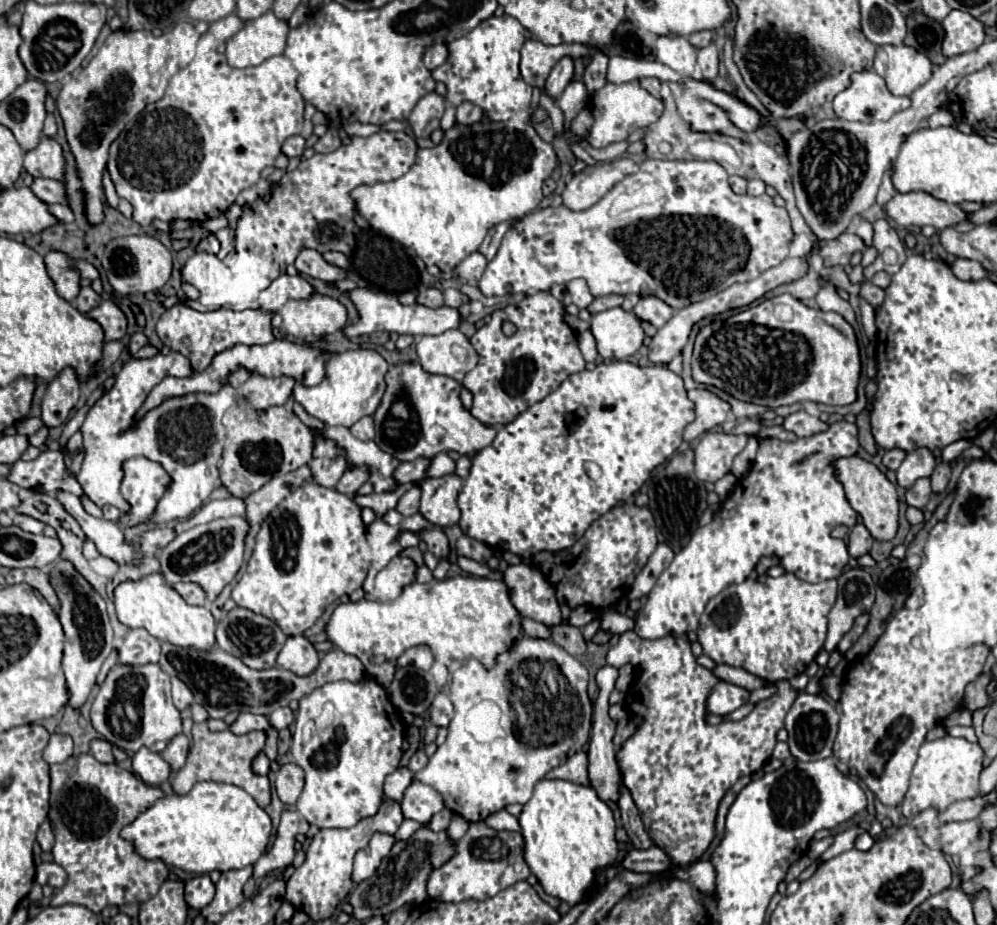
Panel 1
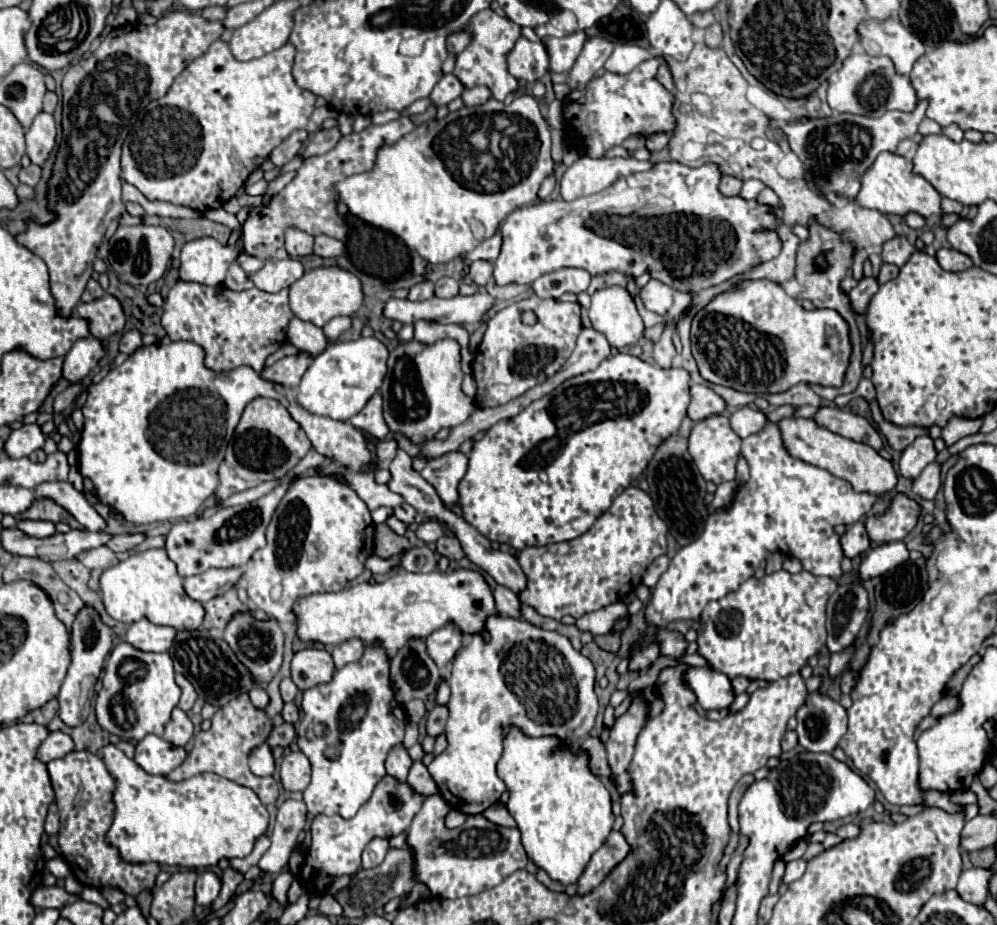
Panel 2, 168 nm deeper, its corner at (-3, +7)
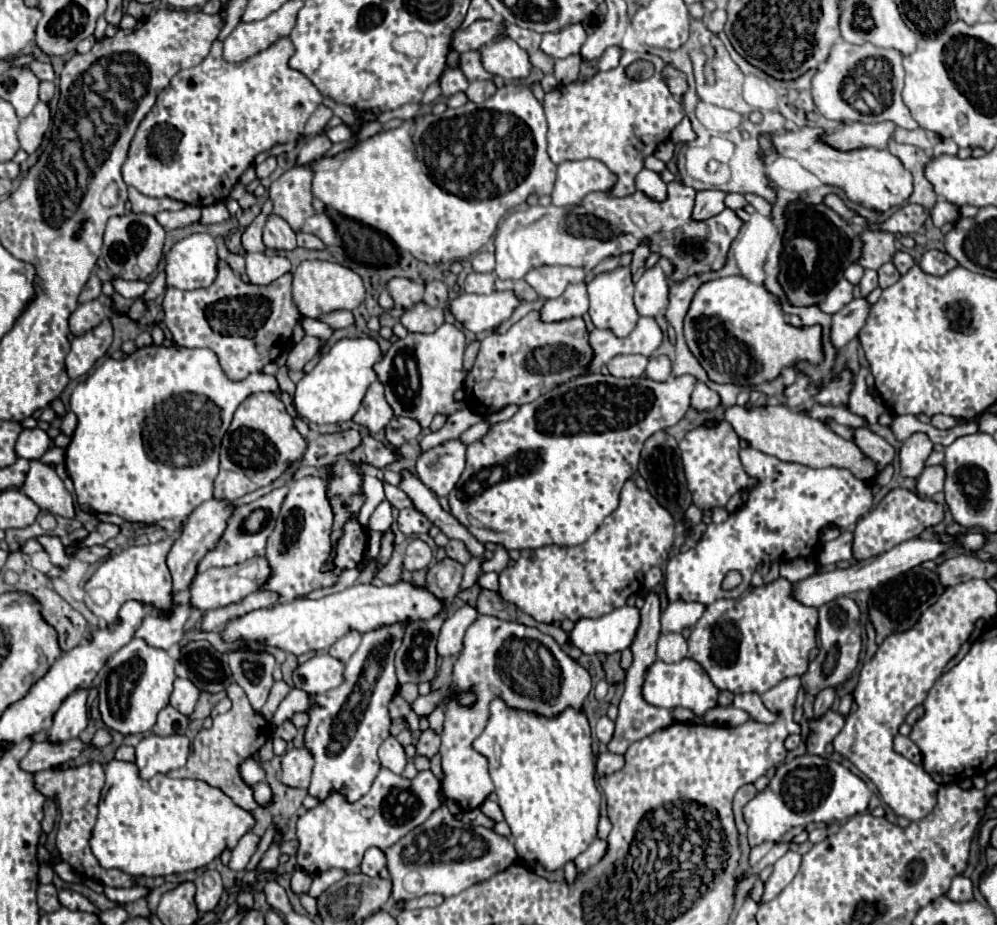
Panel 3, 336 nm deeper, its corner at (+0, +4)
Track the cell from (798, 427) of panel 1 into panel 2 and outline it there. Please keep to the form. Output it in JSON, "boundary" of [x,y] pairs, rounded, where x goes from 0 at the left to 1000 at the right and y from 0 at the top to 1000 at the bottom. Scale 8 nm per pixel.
{"boundary":[[[821,441],[817,456],[831,463],[838,469],[852,474],[852,476],[872,480],[878,486],[884,486],[888,482],[884,469],[880,467],[880,463],[874,461],[872,454],[868,454],[866,450],[848,445],[844,441]]]}

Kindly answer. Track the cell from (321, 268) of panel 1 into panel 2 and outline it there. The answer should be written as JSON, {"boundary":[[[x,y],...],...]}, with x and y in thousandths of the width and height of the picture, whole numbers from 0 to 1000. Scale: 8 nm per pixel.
{"boundary":[[[288,246],[286,249],[286,270],[290,272],[292,279],[314,275],[314,255],[298,246]]]}

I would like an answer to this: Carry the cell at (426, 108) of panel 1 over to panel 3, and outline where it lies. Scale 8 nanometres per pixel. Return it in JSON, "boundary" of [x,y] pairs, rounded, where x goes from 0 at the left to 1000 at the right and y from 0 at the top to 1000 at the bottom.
{"boundary":[[[447,75],[445,81],[441,83],[441,96],[443,96],[443,105],[453,105],[457,103],[459,98],[467,98],[469,94],[469,88],[467,83],[463,81],[461,75]]]}

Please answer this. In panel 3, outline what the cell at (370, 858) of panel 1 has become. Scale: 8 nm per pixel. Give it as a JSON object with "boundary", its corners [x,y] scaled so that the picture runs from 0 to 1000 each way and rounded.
{"boundary":[[[371,916],[367,922],[365,922],[365,929],[361,933],[361,942],[371,946],[371,948],[377,948],[387,935],[387,924],[385,920],[381,920],[379,916]]]}

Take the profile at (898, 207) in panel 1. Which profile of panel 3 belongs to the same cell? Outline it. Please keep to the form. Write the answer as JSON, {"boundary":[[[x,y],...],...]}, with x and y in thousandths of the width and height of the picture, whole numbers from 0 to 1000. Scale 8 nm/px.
{"boundary":[[[804,137],[802,142],[788,142],[788,144],[774,146],[774,155],[782,168],[798,172],[806,183],[816,187],[824,198],[841,202],[855,219],[861,219],[869,226],[877,226],[885,230],[895,224],[907,222],[911,217],[911,213],[917,206],[915,187],[903,176],[899,168],[895,168],[893,163],[883,163],[873,159],[869,159],[867,163],[845,165],[822,155],[820,152],[822,144],[824,139]]]}

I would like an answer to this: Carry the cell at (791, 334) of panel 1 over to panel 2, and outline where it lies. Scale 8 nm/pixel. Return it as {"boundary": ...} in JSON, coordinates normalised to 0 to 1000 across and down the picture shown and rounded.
{"boundary":[[[741,303],[733,314],[719,318],[695,342],[693,376],[701,402],[709,413],[755,426],[787,424],[801,413],[844,417],[854,385],[850,350],[838,335],[805,335],[797,322],[789,320],[787,314],[773,303]]]}

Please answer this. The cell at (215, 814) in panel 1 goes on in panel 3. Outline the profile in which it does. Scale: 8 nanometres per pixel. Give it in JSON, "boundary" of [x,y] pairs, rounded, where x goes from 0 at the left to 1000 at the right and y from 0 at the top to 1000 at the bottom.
{"boundary":[[[112,821],[106,825],[106,849],[102,853],[102,864],[100,864],[100,870],[98,870],[98,888],[96,888],[96,894],[94,894],[94,901],[92,901],[92,922],[96,924],[96,929],[100,931],[102,937],[106,939],[120,939],[132,948],[158,948],[158,946],[173,946],[173,944],[187,944],[187,942],[195,942],[195,939],[201,939],[201,937],[207,937],[209,933],[213,933],[217,926],[221,926],[223,920],[227,918],[235,918],[237,911],[241,909],[243,903],[247,903],[249,898],[253,898],[253,894],[257,892],[257,885],[251,881],[251,877],[239,872],[227,857],[223,857],[219,851],[213,851],[205,844],[199,844],[199,842],[171,842],[166,838],[156,838],[152,842],[140,842],[138,840],[138,834],[136,834],[136,827],[134,825],[126,825],[126,823],[118,823],[118,821]]]}

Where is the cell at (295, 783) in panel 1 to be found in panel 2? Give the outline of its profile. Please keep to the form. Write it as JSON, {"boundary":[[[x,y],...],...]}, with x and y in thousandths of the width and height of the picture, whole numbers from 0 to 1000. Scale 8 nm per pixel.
{"boundary":[[[302,811],[288,813],[282,826],[282,848],[286,854],[306,854],[312,843],[312,826]]]}

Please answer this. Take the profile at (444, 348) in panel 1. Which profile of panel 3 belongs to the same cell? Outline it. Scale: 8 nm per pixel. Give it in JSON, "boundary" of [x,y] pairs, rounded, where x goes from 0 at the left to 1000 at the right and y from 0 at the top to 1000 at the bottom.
{"boundary":[[[419,328],[401,343],[401,349],[411,360],[435,360],[439,354],[445,351],[445,336],[439,332],[429,332],[425,328]]]}

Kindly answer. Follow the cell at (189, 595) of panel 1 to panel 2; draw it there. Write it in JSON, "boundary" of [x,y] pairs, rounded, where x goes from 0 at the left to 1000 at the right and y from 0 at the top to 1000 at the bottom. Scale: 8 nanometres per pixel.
{"boundary":[[[212,614],[204,621],[198,623],[190,623],[184,627],[186,640],[206,653],[208,649],[226,642],[230,636],[234,636],[244,623],[244,614]]]}

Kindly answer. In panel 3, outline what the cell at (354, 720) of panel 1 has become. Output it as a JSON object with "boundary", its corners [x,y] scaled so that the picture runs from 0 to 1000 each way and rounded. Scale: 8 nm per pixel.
{"boundary":[[[401,676],[381,678],[381,682],[365,684],[359,704],[347,717],[343,741],[333,747],[327,747],[323,751],[313,751],[313,764],[309,769],[311,779],[305,790],[305,808],[315,818],[315,834],[313,834],[313,844],[309,851],[309,857],[313,862],[325,866],[333,857],[343,857],[347,862],[347,866],[355,868],[371,855],[371,851],[383,829],[379,823],[379,808],[383,805],[385,799],[391,797],[393,777],[389,773],[389,760],[399,747],[397,728],[395,728],[395,706],[399,704],[403,689],[405,689],[405,680]]]}

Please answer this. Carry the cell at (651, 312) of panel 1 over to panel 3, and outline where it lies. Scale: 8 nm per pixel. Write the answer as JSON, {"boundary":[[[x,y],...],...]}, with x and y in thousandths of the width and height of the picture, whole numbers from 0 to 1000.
{"boundary":[[[662,286],[648,291],[638,306],[636,330],[644,343],[658,343],[670,332],[670,304]]]}

